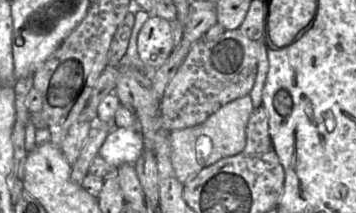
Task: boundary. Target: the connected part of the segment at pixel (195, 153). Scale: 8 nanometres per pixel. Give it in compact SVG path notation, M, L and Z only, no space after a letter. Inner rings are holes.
M248 94L227 103L199 125L171 131L171 164L176 178L185 184L203 168L242 152L246 145L246 126L253 109L252 99Z

